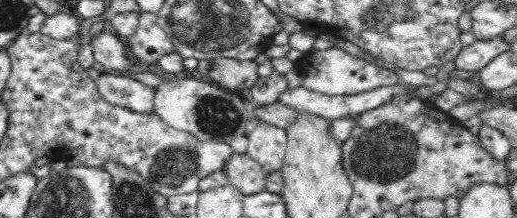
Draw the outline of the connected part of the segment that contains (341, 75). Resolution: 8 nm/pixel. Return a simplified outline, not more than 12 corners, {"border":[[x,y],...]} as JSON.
{"border":[[338,48],[302,53],[304,89],[333,96],[398,83]]}

